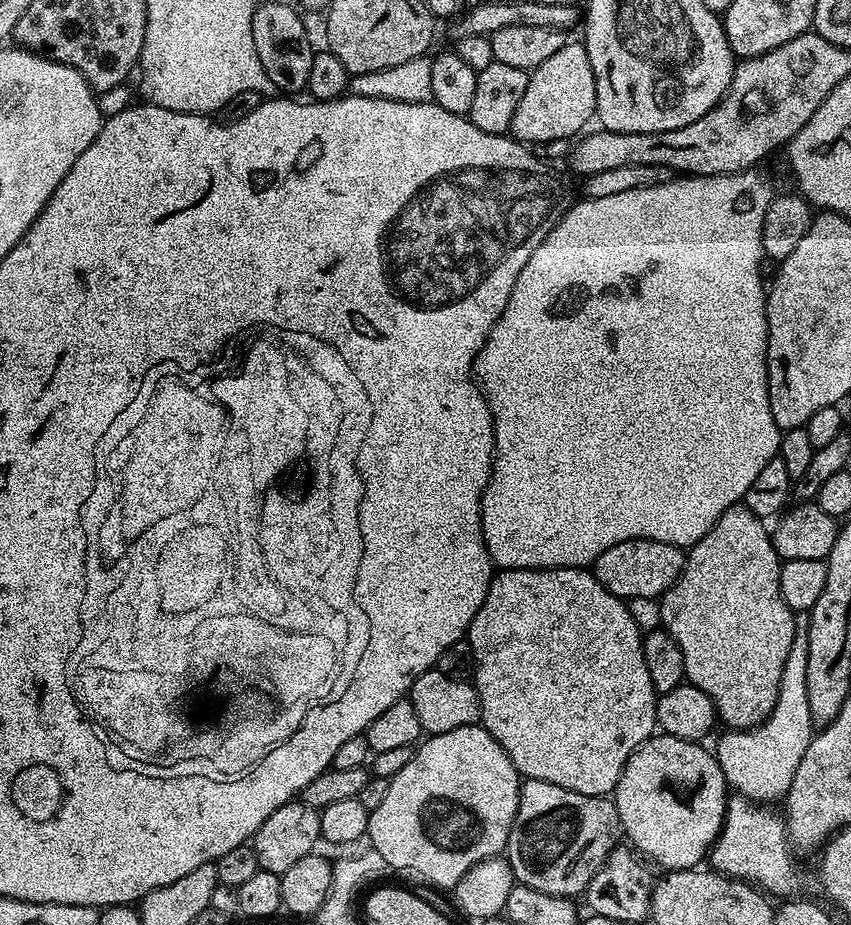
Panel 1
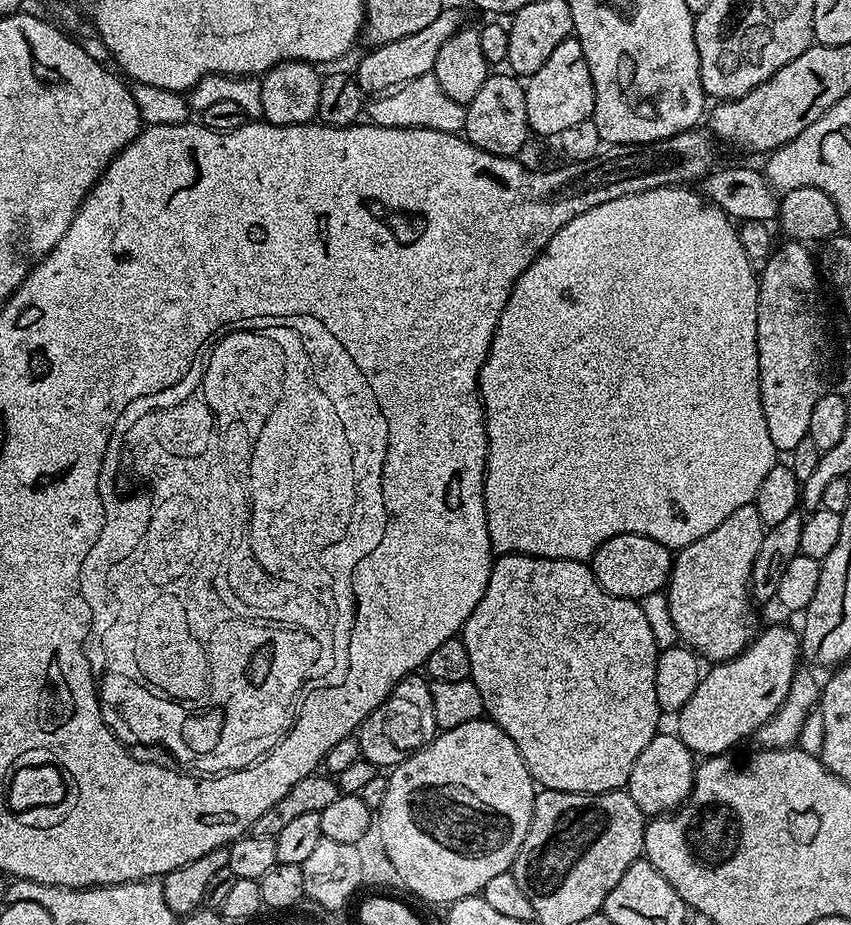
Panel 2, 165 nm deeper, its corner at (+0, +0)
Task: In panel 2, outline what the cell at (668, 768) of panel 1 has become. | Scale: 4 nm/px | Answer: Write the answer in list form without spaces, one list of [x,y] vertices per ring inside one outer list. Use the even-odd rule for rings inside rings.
[[[661,731],[655,736],[650,746],[646,746],[642,754],[638,754],[634,770],[630,770],[626,791],[630,798],[634,798],[634,802],[638,802],[648,818],[663,816],[680,808],[691,795],[692,783],[696,777],[698,764],[694,753],[681,742],[679,736],[668,732]]]

